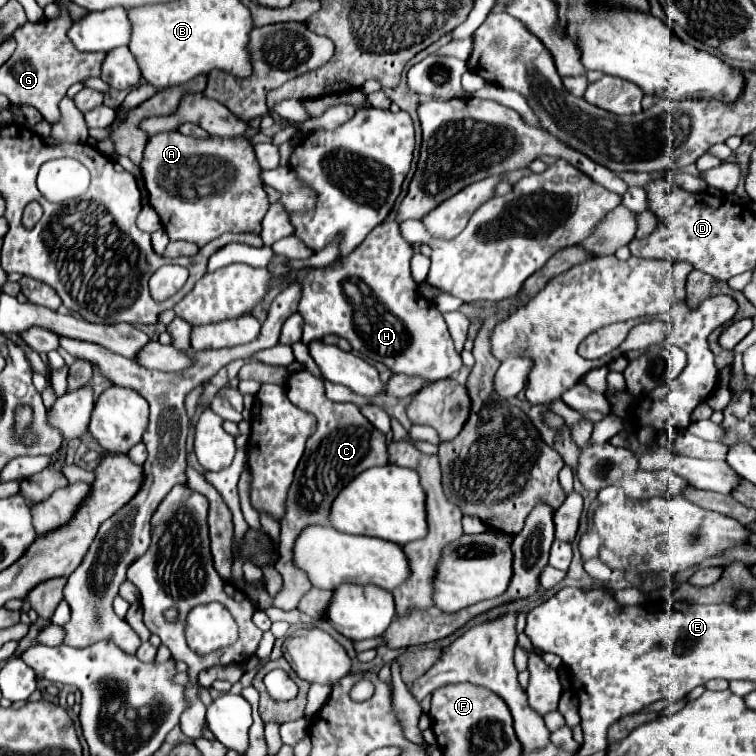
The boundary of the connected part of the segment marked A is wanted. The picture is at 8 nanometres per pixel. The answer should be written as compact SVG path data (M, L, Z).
M177 130L159 132L149 138L143 154L143 178L149 192L149 204L161 218L161 224L171 240L187 240L205 246L223 232L261 232L261 220L269 210L263 190L261 168L247 138L193 138Z

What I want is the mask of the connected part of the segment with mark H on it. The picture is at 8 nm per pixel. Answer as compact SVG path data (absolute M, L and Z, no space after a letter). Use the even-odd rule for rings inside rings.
M383 222L349 256L337 258L335 266L319 270L295 270L291 274L291 280L301 280L303 284L303 298L297 310L305 320L303 344L319 340L327 334L337 334L349 340L353 350L369 356L375 362L385 364L395 374L423 376L429 382L435 382L441 378L449 378L453 372L457 372L463 366L463 360L455 350L447 324L441 312L417 294L417 284L411 278L409 260L413 254L413 244L409 244L401 236L399 226L395 222Z

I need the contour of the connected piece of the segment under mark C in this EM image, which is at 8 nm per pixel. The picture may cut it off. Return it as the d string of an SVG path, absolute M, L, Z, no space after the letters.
M299 370L289 374L285 382L285 394L295 406L299 406L305 412L311 412L317 418L317 432L307 440L305 454L295 470L295 480L287 492L287 502L285 502L287 512L281 518L281 542L279 542L281 560L279 566L275 568L283 576L283 588L273 598L273 604L283 610L293 610L311 588L311 582L307 580L307 572L295 568L293 562L293 546L299 532L315 524L329 526L329 512L337 494L363 470L389 464L389 452L387 452L385 436L377 428L373 428L373 424L361 414L361 410L351 402L331 402L325 396L323 378L313 376L309 370Z

